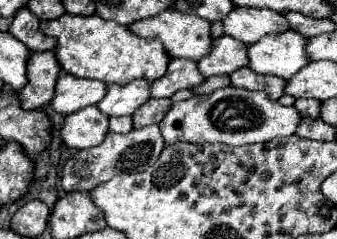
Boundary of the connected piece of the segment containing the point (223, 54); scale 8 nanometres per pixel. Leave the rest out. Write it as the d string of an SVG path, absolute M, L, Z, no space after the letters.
M231 36L215 38L209 54L197 62L197 68L201 68L201 76L205 78L215 76L213 72L217 72L217 76L231 74L241 66L247 66L247 46Z

